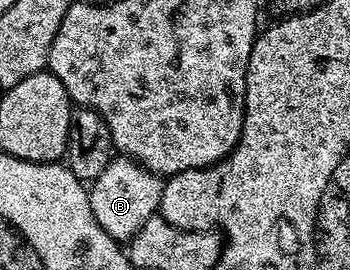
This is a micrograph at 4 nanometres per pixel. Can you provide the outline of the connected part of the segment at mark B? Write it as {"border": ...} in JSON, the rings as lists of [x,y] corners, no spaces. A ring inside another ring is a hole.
{"border":[[[122,155],[112,156],[110,163],[89,185],[89,203],[97,223],[114,241],[126,243],[149,218],[156,216],[159,196],[164,178],[158,173],[149,173],[138,161]]]}

